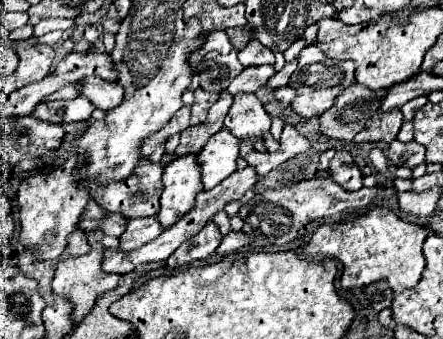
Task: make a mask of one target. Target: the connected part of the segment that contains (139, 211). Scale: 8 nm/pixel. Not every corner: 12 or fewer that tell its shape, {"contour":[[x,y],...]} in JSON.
{"contour":[[142,157],[130,177],[90,197],[126,219],[160,211],[160,163]]}

